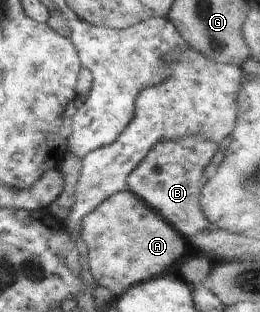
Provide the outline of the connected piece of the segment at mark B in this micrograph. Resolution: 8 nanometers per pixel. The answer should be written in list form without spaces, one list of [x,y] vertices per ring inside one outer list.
[[[185,136],[177,140],[159,140],[145,159],[128,175],[127,189],[169,222],[185,239],[203,230],[212,230],[201,211],[199,200],[207,167],[219,150],[219,144],[203,136]]]

